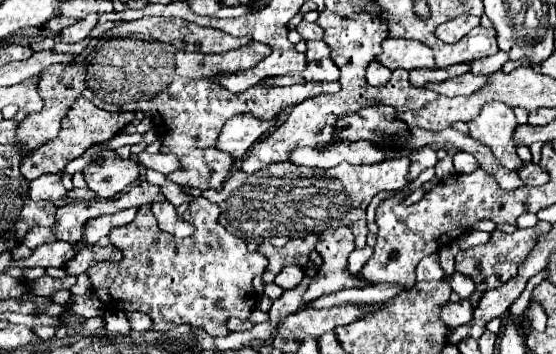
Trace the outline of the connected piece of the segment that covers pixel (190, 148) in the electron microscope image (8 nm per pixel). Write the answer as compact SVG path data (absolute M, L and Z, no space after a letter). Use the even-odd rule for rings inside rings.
M138 35L102 37L90 53L86 53L82 63L54 65L42 71L38 93L44 107L40 113L28 115L16 131L26 149L44 145L58 135L61 120L76 97L88 97L96 107L106 111L146 111L152 115L154 129L162 141L160 151L176 153L182 163L182 171L174 171L168 179L180 187L198 187L202 191L220 189L234 165L230 155L214 149L226 119L238 113L272 119L280 111L290 111L296 105L296 85L270 89L254 85L248 91L234 95L210 79L220 73L250 69L270 53L272 49L258 41L250 41L248 45L228 53L188 53L170 45L158 45L158 41L142 39ZM78 73L82 79L78 79Z

